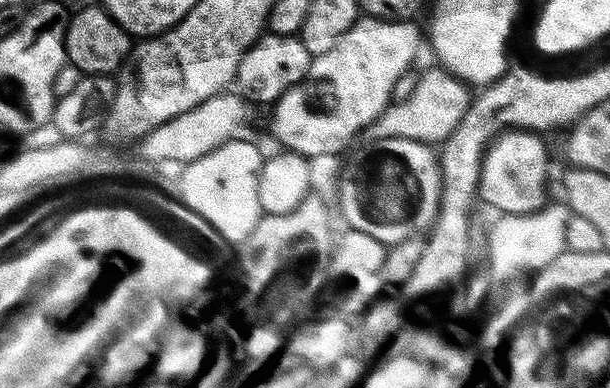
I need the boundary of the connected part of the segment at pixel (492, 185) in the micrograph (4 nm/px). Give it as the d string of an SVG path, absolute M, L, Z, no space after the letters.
M509 129L499 134L482 155L478 197L500 215L534 214L548 205L547 146L538 133L529 129Z

